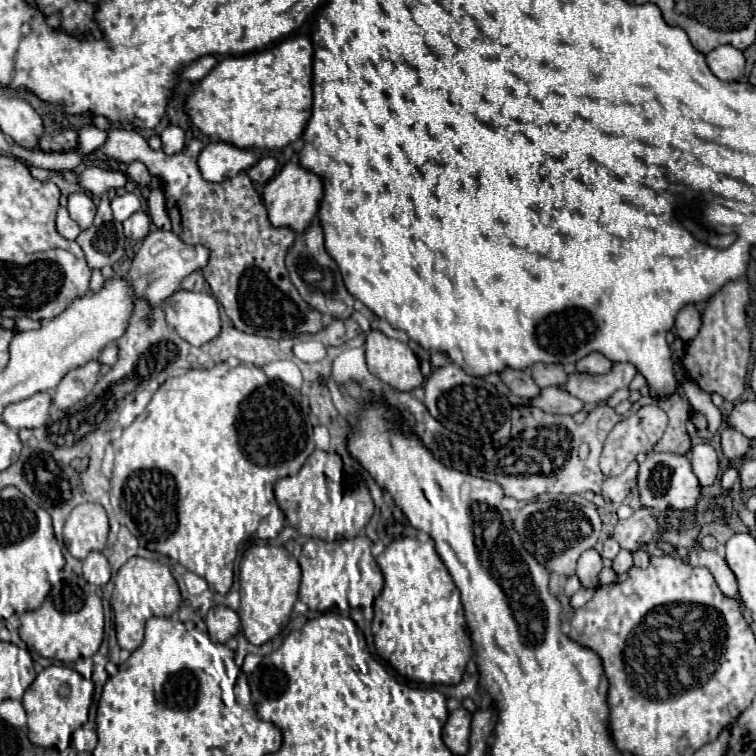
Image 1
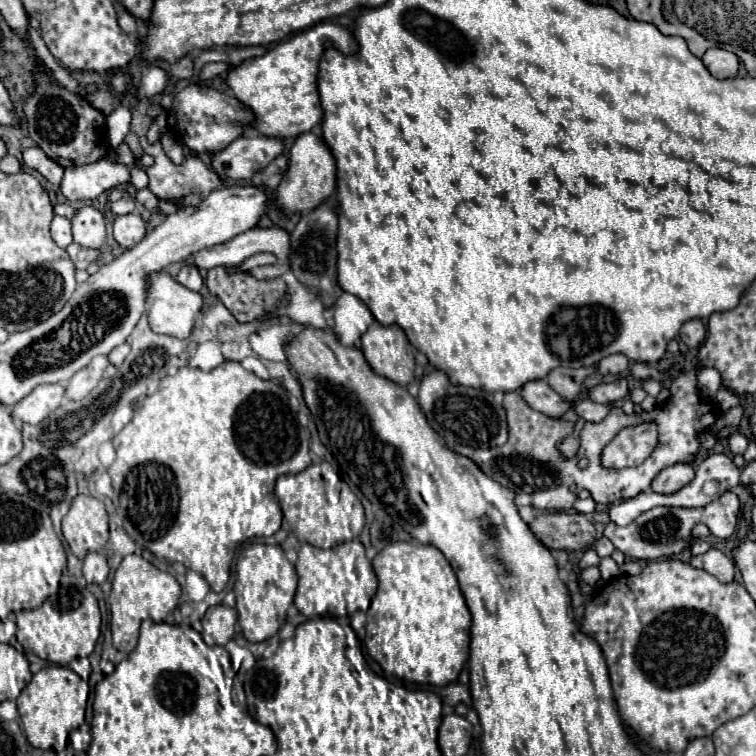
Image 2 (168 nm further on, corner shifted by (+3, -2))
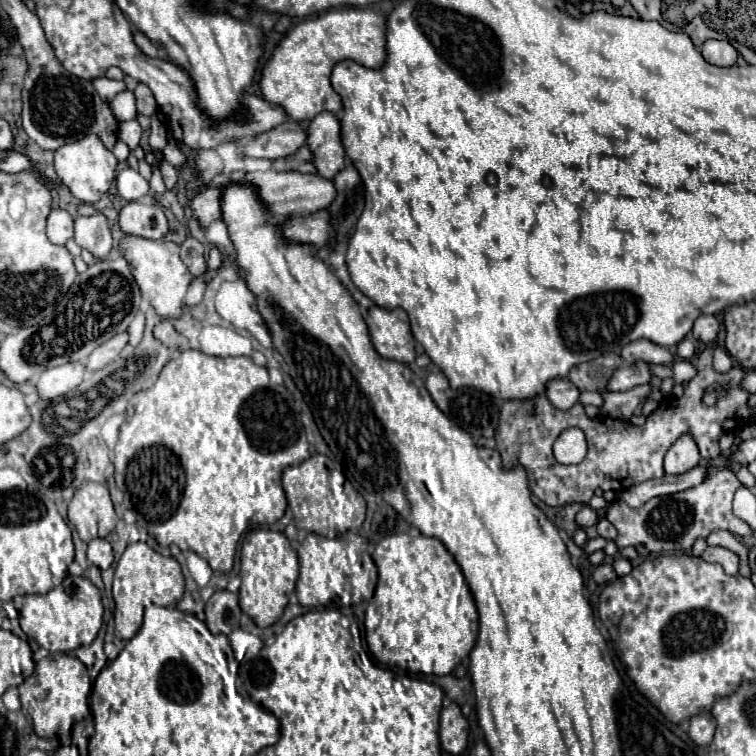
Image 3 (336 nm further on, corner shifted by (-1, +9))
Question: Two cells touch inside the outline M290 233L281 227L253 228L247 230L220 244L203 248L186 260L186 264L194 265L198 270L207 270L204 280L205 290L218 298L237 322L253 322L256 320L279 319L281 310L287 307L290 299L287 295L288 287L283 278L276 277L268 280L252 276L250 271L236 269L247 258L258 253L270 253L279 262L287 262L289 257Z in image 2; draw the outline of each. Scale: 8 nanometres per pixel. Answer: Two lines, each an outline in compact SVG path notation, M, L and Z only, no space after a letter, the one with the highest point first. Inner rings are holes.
M281 227L253 228L220 244L203 248L186 260L198 270L212 270L218 267L236 268L247 258L258 253L270 253L279 262L289 257L290 233Z
M218 267L208 270L204 280L205 290L218 298L237 322L253 322L256 320L279 319L281 310L287 307L290 299L287 295L288 287L283 278L276 277L268 280L252 276L250 271L236 268Z

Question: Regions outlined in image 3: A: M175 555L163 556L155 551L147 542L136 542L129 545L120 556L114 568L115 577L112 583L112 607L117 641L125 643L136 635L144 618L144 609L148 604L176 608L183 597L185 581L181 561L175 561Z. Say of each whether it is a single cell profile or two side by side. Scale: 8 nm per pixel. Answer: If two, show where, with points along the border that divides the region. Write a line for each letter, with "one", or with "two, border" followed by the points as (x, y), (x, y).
A: one

